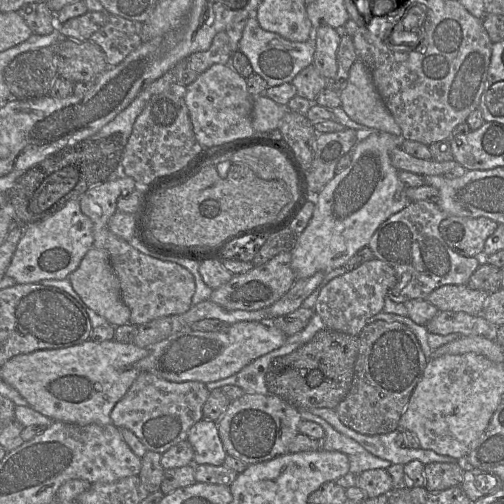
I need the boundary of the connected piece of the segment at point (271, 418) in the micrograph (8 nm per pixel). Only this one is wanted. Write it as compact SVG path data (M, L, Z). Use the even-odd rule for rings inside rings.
M245 393L231 401L226 412L215 423L227 454L250 465L288 453L290 443L299 433L300 422L297 408L279 397Z

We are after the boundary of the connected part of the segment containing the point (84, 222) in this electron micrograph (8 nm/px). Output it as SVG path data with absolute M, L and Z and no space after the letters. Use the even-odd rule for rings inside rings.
M79 199L69 200L62 209L44 220L23 226L23 235L5 273L19 284L68 278L94 245L93 223L81 211Z

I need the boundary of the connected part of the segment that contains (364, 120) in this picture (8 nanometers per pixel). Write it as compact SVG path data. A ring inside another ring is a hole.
M357 59L350 68L348 82L339 92L341 107L355 122L402 137L402 131L378 94L372 75Z

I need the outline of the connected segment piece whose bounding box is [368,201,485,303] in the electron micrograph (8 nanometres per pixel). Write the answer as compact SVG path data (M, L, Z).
M410 202L383 222L373 234L368 247L376 259L390 265L395 272L395 282L387 291L393 302L426 299L433 290L444 285L467 285L473 272L485 263L483 257L462 256L445 243L439 225L446 216L437 203Z

